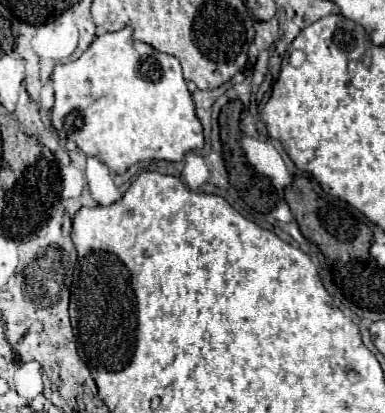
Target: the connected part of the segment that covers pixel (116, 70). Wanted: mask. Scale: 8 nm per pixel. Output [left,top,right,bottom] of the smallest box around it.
[50,27,204,175]

